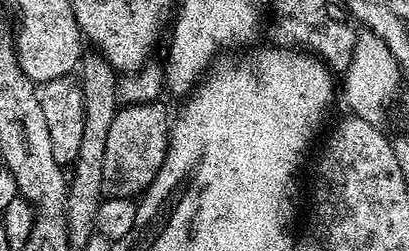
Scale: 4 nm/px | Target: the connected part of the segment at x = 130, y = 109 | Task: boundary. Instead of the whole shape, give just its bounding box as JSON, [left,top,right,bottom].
[102,101,171,199]

